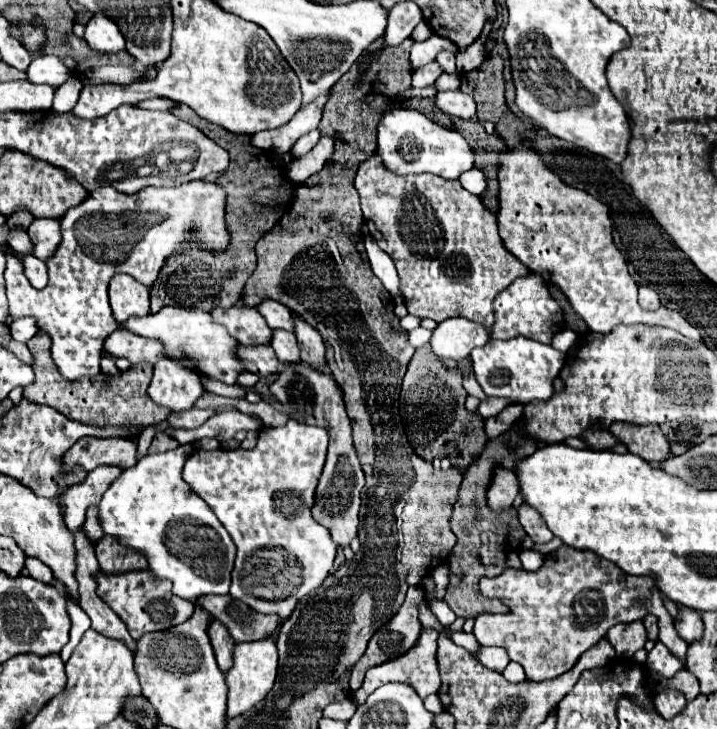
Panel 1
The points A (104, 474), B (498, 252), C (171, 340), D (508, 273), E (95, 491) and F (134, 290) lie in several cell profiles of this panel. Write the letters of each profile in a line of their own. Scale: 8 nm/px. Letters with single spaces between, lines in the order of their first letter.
A E
B D
C
F

